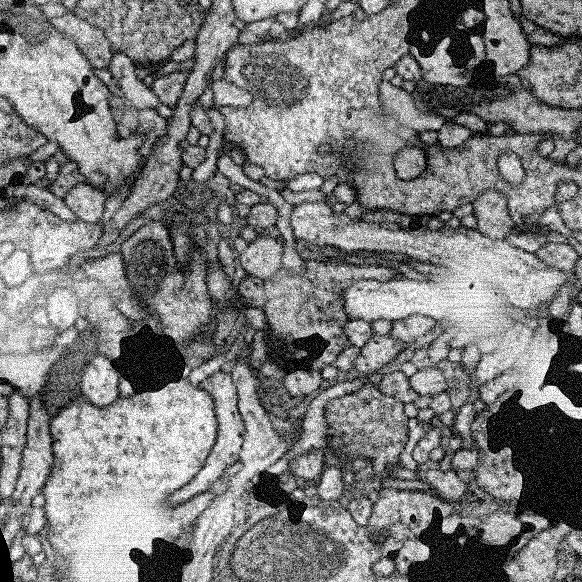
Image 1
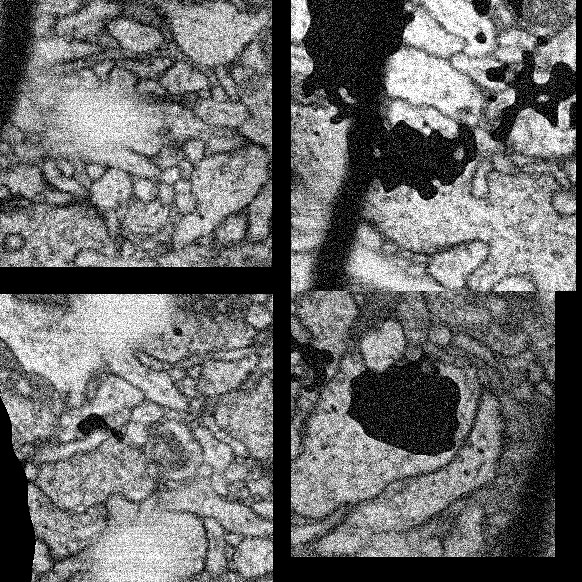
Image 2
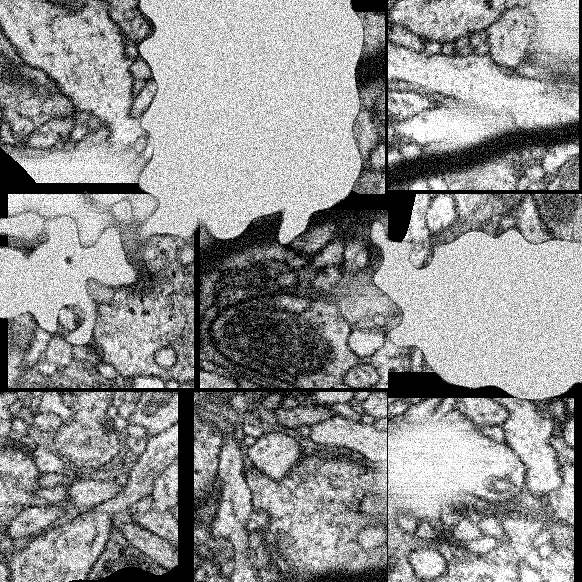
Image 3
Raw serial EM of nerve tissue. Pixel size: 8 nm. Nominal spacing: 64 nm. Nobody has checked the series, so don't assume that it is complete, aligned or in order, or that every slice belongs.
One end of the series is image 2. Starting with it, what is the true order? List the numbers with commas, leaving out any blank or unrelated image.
2, 3, 1

